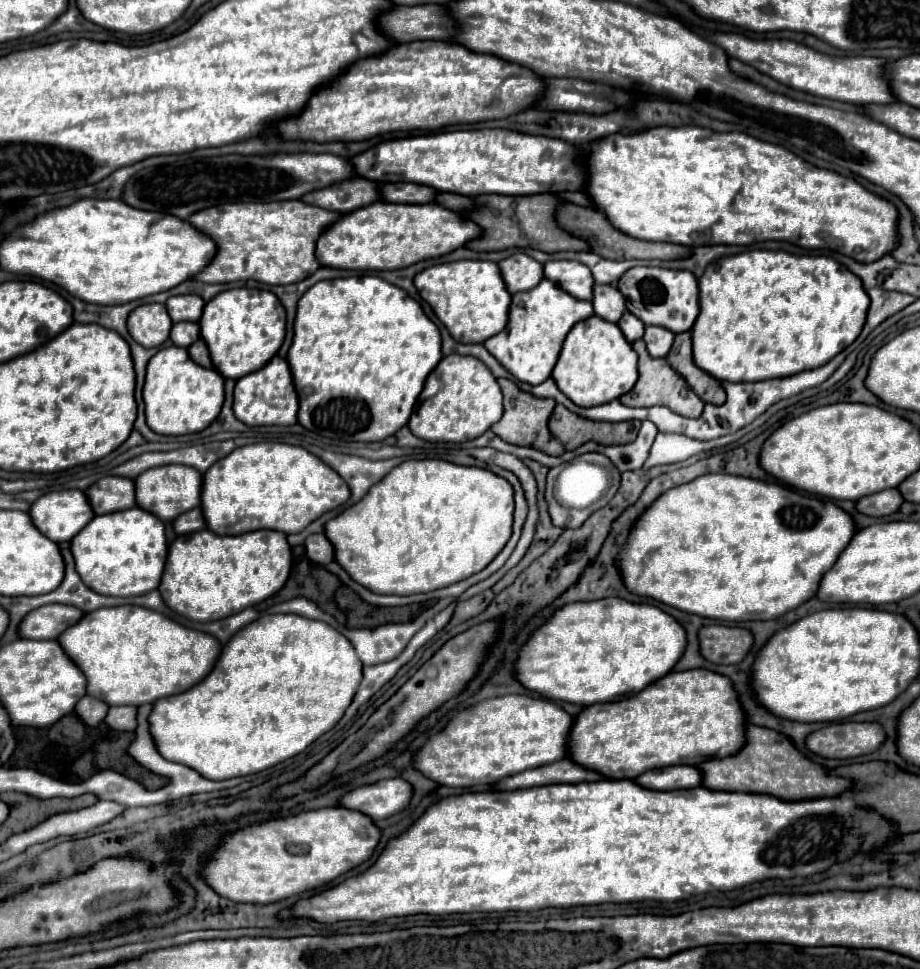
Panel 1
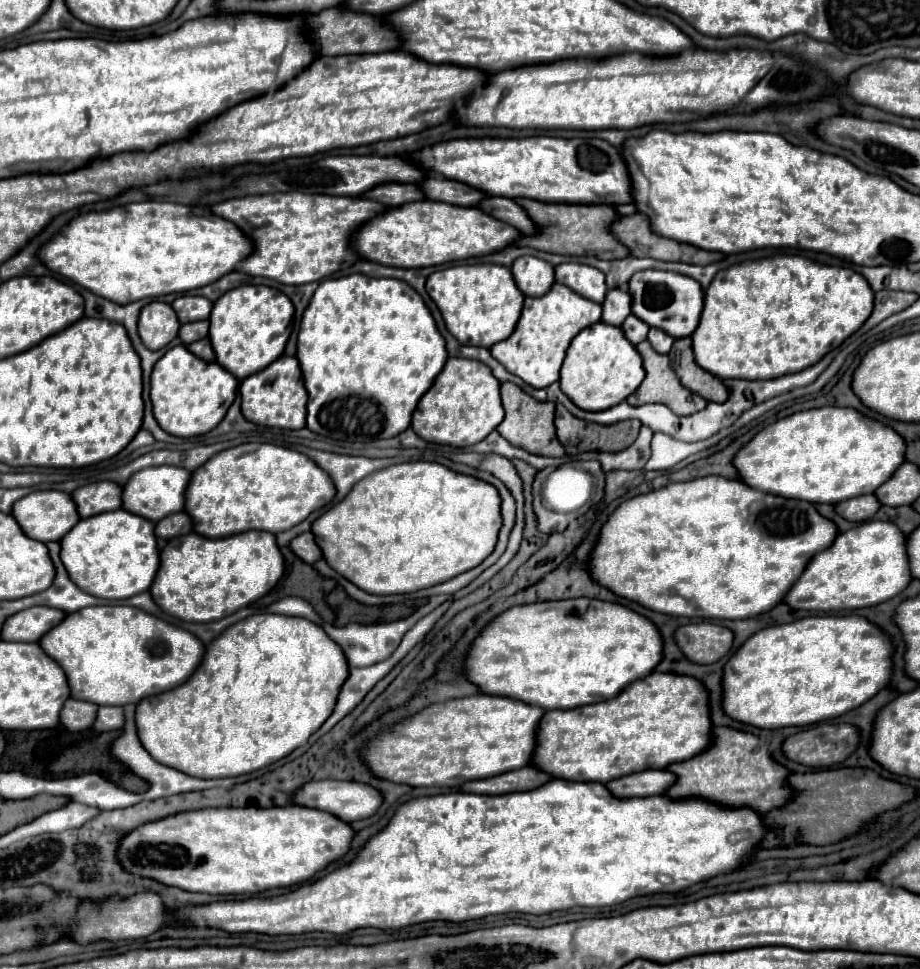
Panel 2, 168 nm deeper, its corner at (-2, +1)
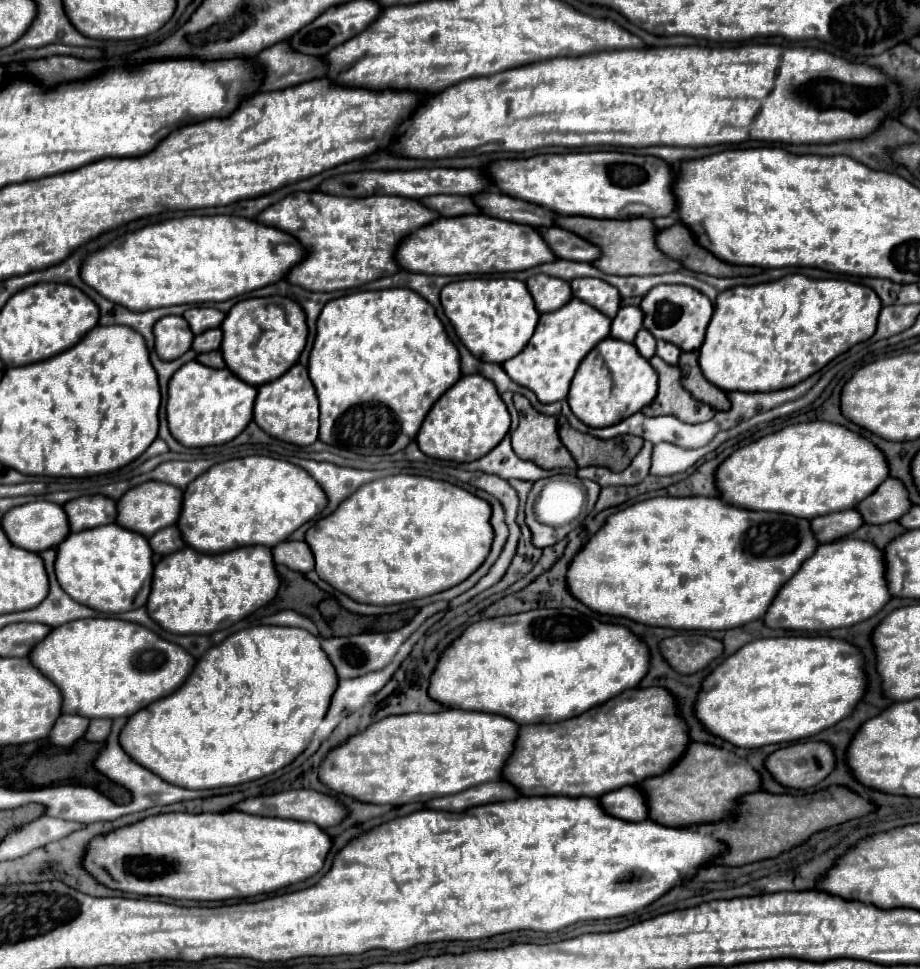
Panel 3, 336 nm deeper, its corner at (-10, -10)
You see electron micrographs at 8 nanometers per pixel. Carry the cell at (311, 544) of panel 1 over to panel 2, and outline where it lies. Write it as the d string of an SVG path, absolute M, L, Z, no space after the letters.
M301 533L301 535L297 535L297 537L289 543L289 547L291 547L293 553L295 553L301 561L305 561L305 563L315 563L315 561L319 561L319 559L323 557L321 549L319 549L317 543L315 543L313 533Z

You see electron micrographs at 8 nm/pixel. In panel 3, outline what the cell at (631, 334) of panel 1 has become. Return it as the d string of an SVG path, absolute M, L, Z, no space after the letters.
M641 328L639 332L637 332L637 336L635 336L635 346L637 346L637 350L639 350L639 354L643 356L643 358L651 358L653 354L655 354L655 338L645 330L645 328Z

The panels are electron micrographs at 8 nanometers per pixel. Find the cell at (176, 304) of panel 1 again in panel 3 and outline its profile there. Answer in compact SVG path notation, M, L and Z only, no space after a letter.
M199 306L199 308L189 308L185 310L183 318L189 322L193 334L201 334L205 330L211 330L211 328L219 328L225 314L219 312L217 308L209 308L209 306Z

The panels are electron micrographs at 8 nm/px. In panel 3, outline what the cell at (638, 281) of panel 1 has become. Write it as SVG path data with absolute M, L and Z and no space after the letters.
M681 284L651 288L645 294L643 302L641 302L641 310L645 314L643 326L657 340L667 340L667 342L675 344L679 350L685 350L685 352L697 350L703 344L707 324L709 324L709 320L713 316L713 304L711 304L711 300L707 300L707 296L703 296L701 292L697 292L695 288L681 286Z

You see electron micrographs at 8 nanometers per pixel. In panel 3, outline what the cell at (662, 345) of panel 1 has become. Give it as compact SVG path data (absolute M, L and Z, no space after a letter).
M657 340L657 356L663 358L667 364L677 364L679 354L681 354L681 350L679 350L675 344L669 344L669 342L663 342L663 340Z

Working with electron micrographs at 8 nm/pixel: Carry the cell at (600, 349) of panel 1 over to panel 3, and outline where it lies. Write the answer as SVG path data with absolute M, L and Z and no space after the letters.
M615 338L601 340L579 364L567 402L575 416L587 426L611 426L639 412L657 394L657 372L635 352L635 346Z

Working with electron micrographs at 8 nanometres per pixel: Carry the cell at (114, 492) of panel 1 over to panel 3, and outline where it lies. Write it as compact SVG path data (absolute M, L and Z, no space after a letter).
M103 494L79 496L67 502L63 508L71 520L71 532L113 524L117 518L117 502Z

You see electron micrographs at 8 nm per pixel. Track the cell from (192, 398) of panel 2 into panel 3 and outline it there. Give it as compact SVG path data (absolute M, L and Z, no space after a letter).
M187 362L169 380L167 422L173 438L183 446L203 448L233 440L251 420L251 404L257 388L239 380L231 370L209 368L199 362Z

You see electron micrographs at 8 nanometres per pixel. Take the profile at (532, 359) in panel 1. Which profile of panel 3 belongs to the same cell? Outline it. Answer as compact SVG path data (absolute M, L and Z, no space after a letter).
M571 298L559 310L545 312L539 316L535 334L515 358L503 362L503 370L513 382L535 392L535 396L541 402L549 404L563 400L569 392L569 384L573 380L579 362L587 356L587 352L597 342L609 336L609 328L611 328L611 320L603 316L597 308L591 308L579 298Z

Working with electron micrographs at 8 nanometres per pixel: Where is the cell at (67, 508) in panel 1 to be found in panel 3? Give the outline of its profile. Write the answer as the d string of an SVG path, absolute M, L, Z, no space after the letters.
M37 500L37 502L23 504L19 508L13 508L11 512L7 512L7 516L3 516L1 526L15 546L21 546L31 552L43 552L49 548L57 548L71 532L69 518L63 512L63 506L47 502L47 500Z

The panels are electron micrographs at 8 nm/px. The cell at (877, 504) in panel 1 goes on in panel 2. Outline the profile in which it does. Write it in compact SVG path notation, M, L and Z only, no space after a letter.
M873 495L853 497L851 501L841 501L835 505L835 513L847 521L865 521L871 519L879 509L879 501Z

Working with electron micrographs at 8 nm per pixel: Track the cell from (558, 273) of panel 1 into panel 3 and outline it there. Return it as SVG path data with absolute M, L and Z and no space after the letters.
M575 278L571 280L573 296L599 308L609 318L615 318L615 312L621 306L621 296L615 286L599 280L599 278Z

